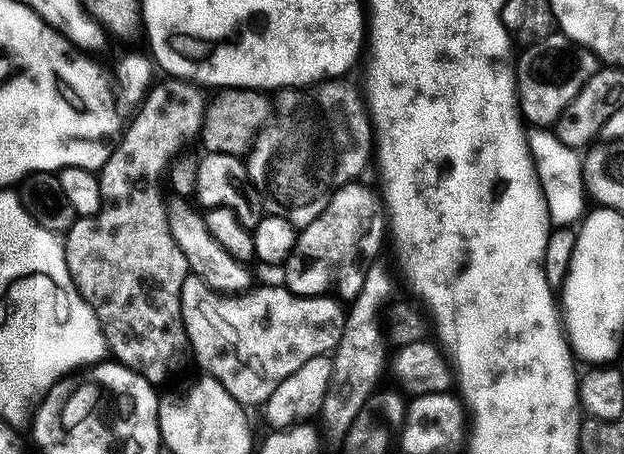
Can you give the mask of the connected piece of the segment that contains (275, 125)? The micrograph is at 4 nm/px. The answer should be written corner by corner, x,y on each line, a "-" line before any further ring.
345,78
323,79
319,82
309,84
305,87
284,87
277,92
278,96
273,96
272,110
269,119
258,130
258,135
255,136
250,145
248,154
245,156
244,162
246,172
250,174
250,186
256,188
258,197
262,201
263,208
269,214
276,217
284,217
296,229
307,227
312,221
316,221
316,217
320,217
320,213
324,213
324,209
328,205
328,201
337,191
343,187
345,183
355,182
359,178
358,175
366,167
366,162
371,162
372,159
372,128
370,126
370,117
366,110
366,104
363,96
350,83
345,83

